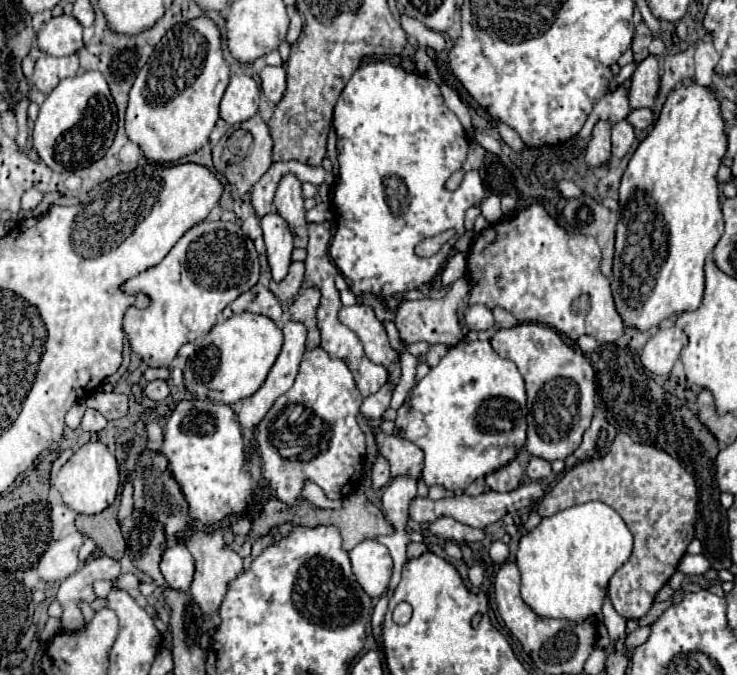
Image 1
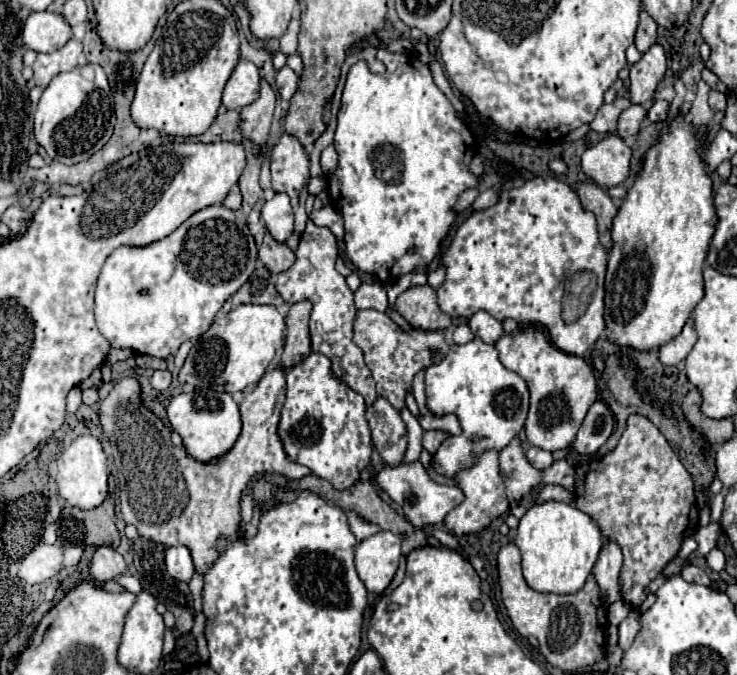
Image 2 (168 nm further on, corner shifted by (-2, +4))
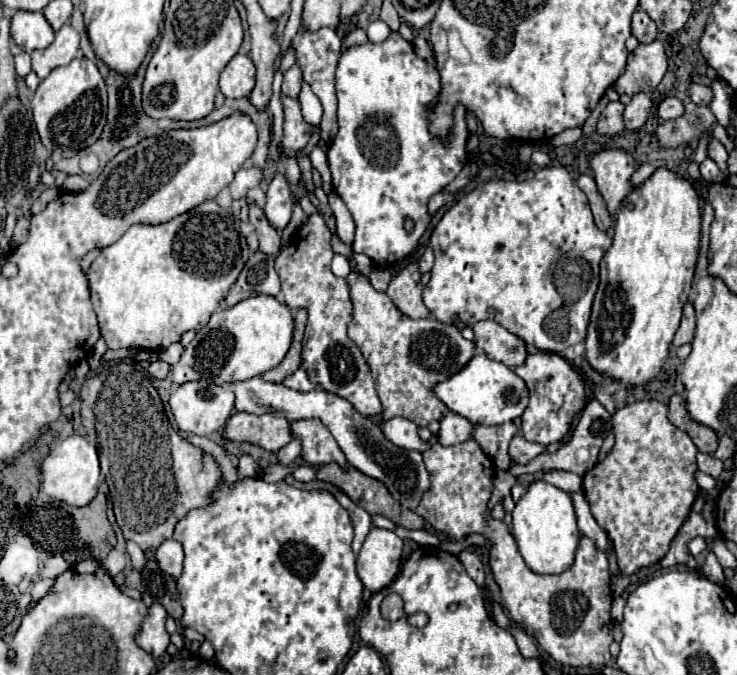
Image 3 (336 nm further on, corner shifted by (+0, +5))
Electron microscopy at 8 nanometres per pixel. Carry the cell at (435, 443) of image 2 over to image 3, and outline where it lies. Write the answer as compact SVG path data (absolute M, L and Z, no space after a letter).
M448 413L444 415L444 419L440 419L440 431L436 435L436 441L440 445L456 445L456 443L462 443L466 439L470 439L470 433L472 433L472 423L456 413Z

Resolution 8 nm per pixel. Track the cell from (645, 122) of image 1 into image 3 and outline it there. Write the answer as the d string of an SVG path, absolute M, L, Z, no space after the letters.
M666 97L660 105L658 105L658 117L662 119L676 119L684 113L684 105L680 99L676 97Z

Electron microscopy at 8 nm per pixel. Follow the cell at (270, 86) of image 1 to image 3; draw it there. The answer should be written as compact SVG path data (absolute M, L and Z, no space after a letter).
M298 65L290 67L286 73L284 73L284 83L282 83L282 95L288 95L288 97L298 97L298 91L300 91L300 79L302 79L302 71Z

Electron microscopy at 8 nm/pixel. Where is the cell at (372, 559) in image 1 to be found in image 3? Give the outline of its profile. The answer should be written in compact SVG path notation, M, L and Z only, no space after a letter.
M372 527L360 553L358 553L358 577L372 593L388 587L400 571L402 563L402 539L388 529Z

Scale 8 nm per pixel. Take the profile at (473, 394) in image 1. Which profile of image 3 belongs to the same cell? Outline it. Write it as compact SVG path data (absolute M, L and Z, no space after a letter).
M476 351L476 355L472 355L472 359L464 365L462 371L436 383L432 387L432 391L450 411L460 413L474 425L494 427L494 425L502 425L506 421L514 421L524 413L524 409L528 405L526 383L504 363L488 359L488 355L484 355L484 351Z

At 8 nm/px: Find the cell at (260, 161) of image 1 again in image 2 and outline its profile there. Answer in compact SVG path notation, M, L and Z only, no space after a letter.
M262 78L260 98L254 100L252 104L244 106L242 112L240 112L240 130L242 130L242 134L246 138L254 140L260 146L264 146L266 140L268 140L268 130L270 130L270 124L272 124L274 104L276 104L276 92Z

